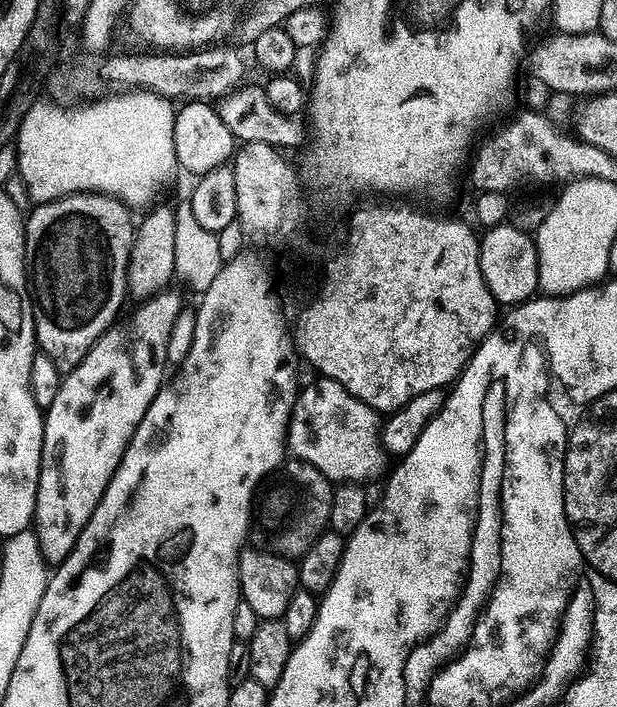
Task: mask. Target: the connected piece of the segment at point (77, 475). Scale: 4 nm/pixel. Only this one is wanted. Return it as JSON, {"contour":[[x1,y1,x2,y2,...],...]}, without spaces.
{"contour":[[77,371,67,373,66,383,62,388,62,399,55,403,50,410,44,412,44,446,43,461,40,464,39,494,36,496,36,515,34,531,40,539,40,548,49,565,58,566,67,558,70,545,78,542,86,522,94,514,98,502,102,502,102,494,106,494,106,486,114,478,122,458,126,454,128,444,133,434,142,422,145,410,150,406,148,398,138,398,132,390,128,392,110,392,97,390,93,387,88,393,80,385]]}

